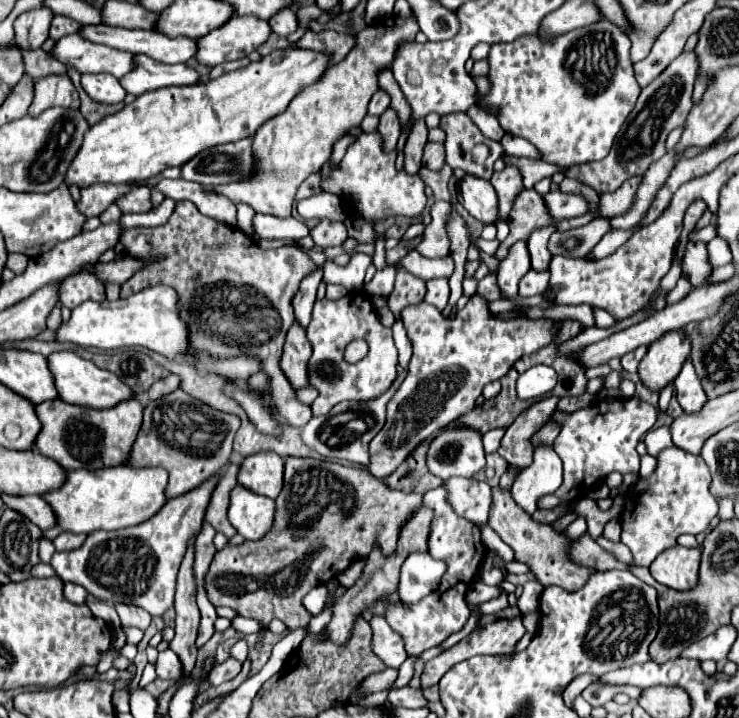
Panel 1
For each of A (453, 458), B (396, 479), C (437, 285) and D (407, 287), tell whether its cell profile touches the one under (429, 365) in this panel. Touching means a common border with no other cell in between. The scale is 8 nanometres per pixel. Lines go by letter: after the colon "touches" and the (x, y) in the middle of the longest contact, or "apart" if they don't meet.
A: touches (444, 427)
B: touches (406, 458)
C: touches (432, 305)
D: touches (407, 305)

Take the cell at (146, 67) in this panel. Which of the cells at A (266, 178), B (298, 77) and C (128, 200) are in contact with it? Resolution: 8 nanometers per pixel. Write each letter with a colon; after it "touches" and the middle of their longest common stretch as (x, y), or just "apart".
A: apart
B: touches (167, 86)
C: apart

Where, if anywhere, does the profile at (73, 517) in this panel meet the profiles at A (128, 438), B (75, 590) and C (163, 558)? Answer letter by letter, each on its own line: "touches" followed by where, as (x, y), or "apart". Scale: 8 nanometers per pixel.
A: touches (97, 468)
B: apart
C: touches (129, 526)

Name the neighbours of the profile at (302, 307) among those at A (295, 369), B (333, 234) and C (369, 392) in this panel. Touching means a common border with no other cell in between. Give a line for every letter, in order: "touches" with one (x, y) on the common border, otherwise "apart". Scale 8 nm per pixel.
A: touches (300, 324)
B: apart
C: touches (311, 313)

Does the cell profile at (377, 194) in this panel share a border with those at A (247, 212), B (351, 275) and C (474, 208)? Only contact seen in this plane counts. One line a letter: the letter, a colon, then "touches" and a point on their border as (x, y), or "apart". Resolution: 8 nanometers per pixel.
A: apart
B: apart
C: apart

